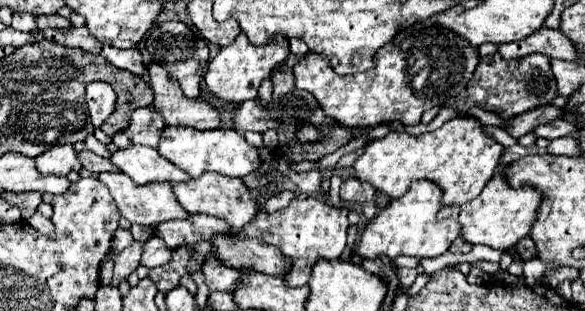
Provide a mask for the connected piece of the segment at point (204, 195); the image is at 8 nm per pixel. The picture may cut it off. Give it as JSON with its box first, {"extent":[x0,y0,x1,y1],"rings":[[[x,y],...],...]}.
{"extent":[173,173,259,233],"rings":[[[203,173],[199,179],[191,179],[187,183],[175,183],[173,193],[185,211],[205,213],[205,215],[225,219],[235,229],[235,233],[241,231],[243,225],[253,221],[255,215],[259,213],[259,205],[251,197],[251,191],[245,187],[243,179],[231,179],[219,173]]]}

